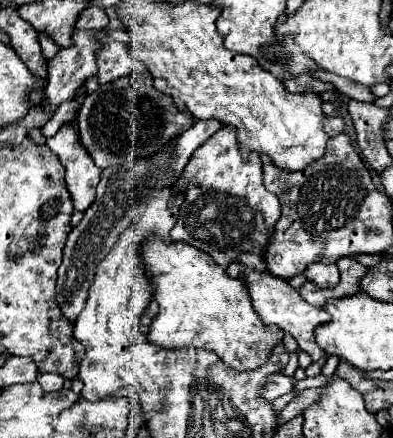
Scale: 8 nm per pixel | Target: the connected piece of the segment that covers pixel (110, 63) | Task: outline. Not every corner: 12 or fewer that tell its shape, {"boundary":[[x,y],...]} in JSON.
{"boundary":[[125,30],[103,34],[97,54],[99,84],[145,72],[131,56]]}

